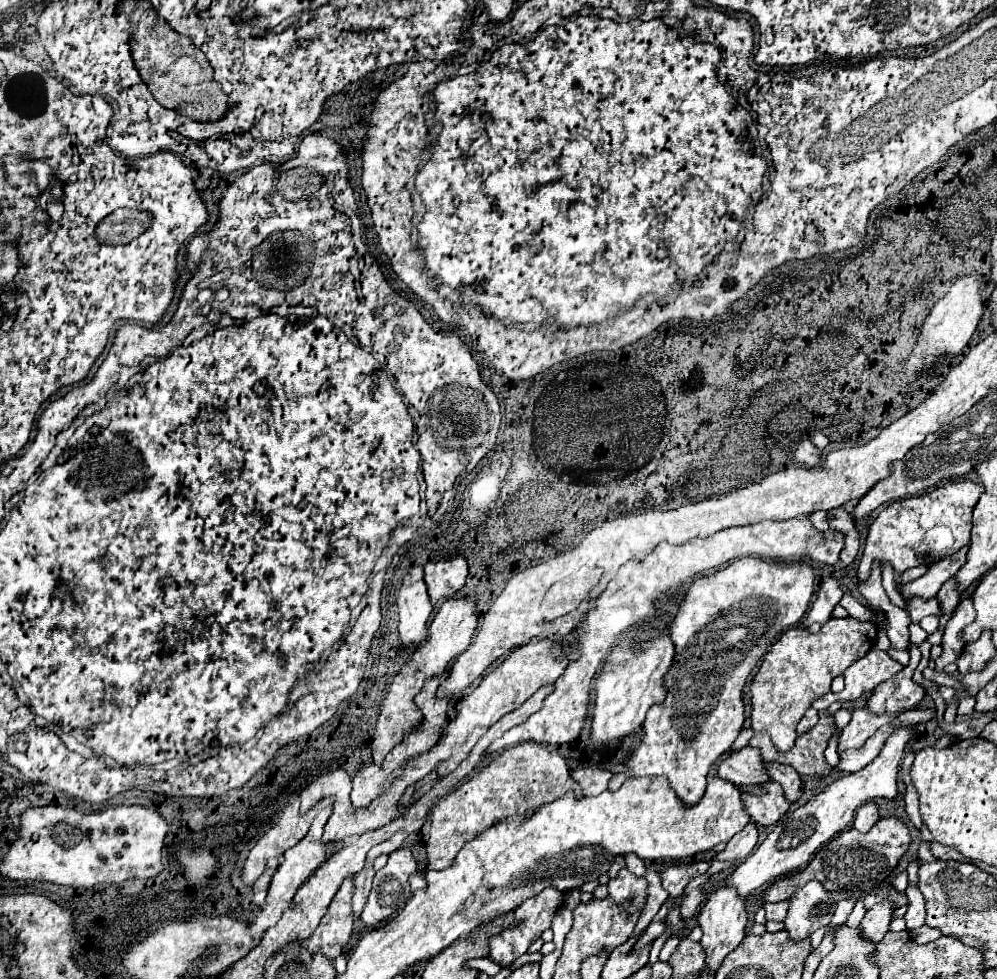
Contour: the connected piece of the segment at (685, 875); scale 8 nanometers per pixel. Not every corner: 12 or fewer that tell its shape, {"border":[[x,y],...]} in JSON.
{"border":[[707,861],[667,867],[661,883],[671,897],[679,897],[693,877],[709,869]]}

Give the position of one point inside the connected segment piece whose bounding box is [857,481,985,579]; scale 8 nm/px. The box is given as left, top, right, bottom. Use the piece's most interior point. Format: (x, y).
(939, 523)

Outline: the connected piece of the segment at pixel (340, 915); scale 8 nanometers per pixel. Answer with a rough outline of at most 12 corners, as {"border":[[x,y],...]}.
{"border":[[353,875],[333,897],[309,953],[335,959],[353,933]]}

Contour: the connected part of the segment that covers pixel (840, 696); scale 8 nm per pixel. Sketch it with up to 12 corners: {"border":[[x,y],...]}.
{"border":[[873,647],[845,669],[845,689],[813,701],[827,709],[855,701],[903,667]]}

